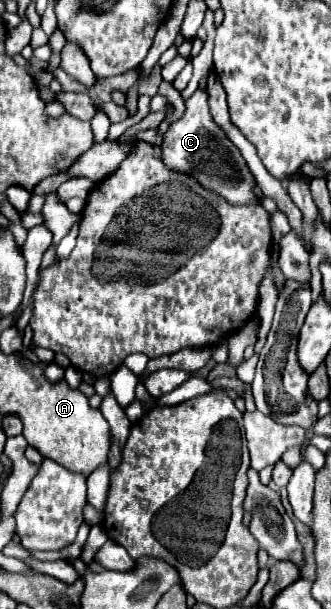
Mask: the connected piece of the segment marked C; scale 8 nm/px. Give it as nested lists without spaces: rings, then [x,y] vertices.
[[[196,90],[186,100],[186,112],[182,120],[172,124],[166,132],[166,142],[162,146],[164,164],[170,170],[184,172],[194,176],[204,188],[214,190],[216,194],[224,196],[230,204],[248,204],[250,200],[256,200],[252,186],[254,176],[250,174],[240,150],[224,136],[220,126],[212,122],[212,116],[208,112],[208,94],[206,90]]]

